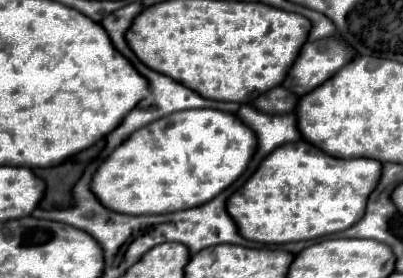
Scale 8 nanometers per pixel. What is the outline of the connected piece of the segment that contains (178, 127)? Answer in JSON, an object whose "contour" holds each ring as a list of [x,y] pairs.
{"contour":[[[189,109],[177,111],[163,117],[139,131],[135,131],[123,145],[119,145],[107,161],[97,169],[91,189],[97,193],[99,201],[117,213],[129,215],[165,214],[197,207],[217,197],[229,185],[233,185],[249,167],[257,151],[257,135],[251,127],[245,127],[241,119],[233,113],[217,109]]]}

